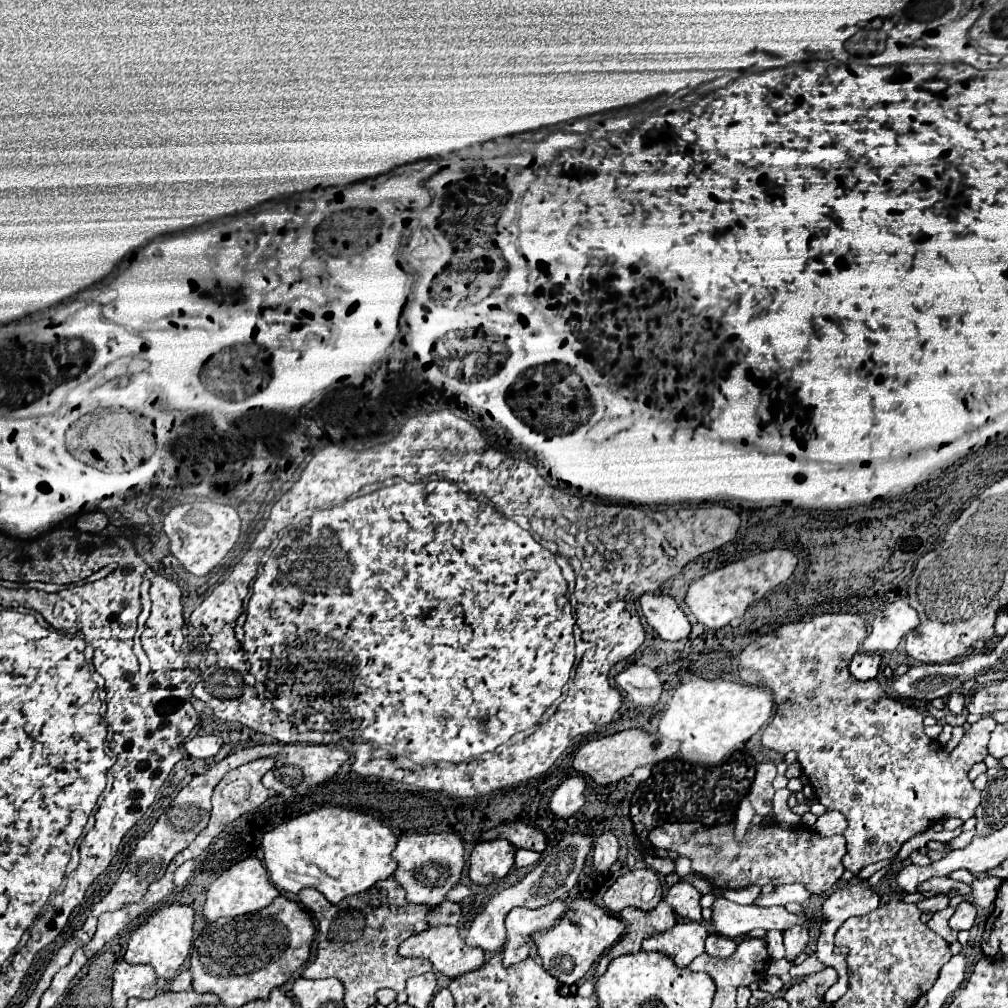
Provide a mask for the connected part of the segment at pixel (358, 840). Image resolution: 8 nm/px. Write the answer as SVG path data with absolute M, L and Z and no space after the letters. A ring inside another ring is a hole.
M327 806L279 824L261 842L265 868L281 892L299 894L299 890L311 886L323 892L331 904L365 892L375 882L389 878L397 868L391 856L395 846L397 836L371 814Z

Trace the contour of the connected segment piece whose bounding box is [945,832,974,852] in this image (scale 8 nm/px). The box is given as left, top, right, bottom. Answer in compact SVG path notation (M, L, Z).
M962 832L959 836L945 843L945 851L949 852L954 849L964 848L971 842L973 836L972 832Z

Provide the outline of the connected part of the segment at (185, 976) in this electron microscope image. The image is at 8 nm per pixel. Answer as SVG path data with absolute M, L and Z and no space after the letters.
M189 970L179 972L179 974L173 978L173 982L171 982L171 990L173 990L173 992L191 990L191 972L189 972Z

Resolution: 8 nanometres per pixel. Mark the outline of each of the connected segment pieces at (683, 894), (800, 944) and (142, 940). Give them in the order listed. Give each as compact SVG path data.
M679 882L675 886L671 886L665 894L665 898L673 908L675 912L681 916L681 918L687 918L687 920L693 920L693 922L701 922L701 892L689 884L689 882Z
M791 928L787 932L783 932L783 940L785 940L785 958L793 960L797 954L803 952L803 948L807 946L809 940L809 932L805 928Z
M171 904L159 908L145 924L141 924L129 938L125 960L131 964L151 964L159 978L171 980L191 950L195 910L185 904Z

